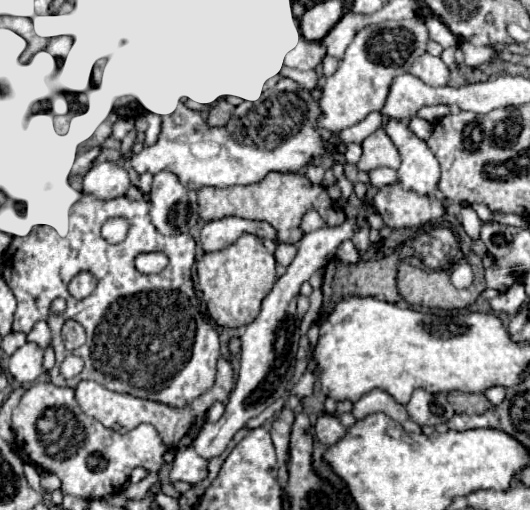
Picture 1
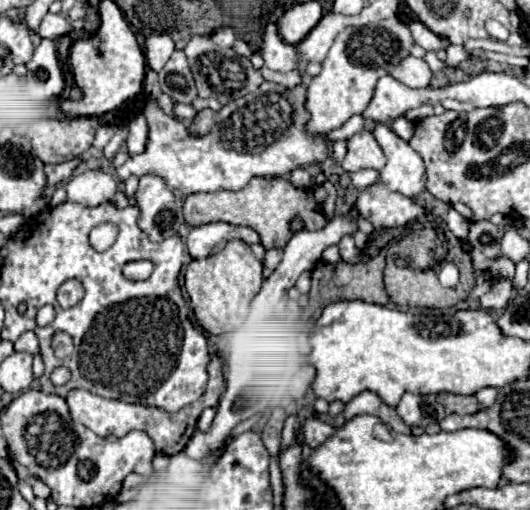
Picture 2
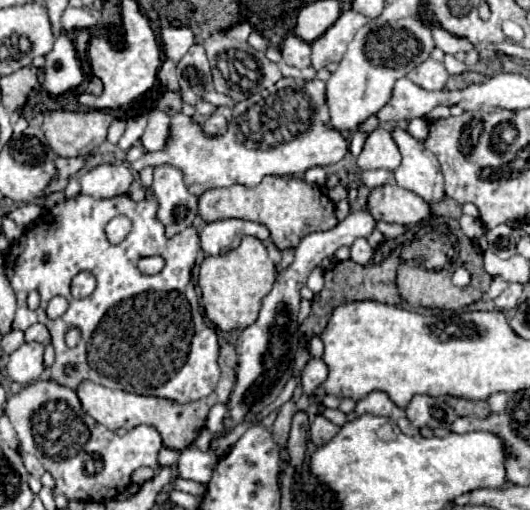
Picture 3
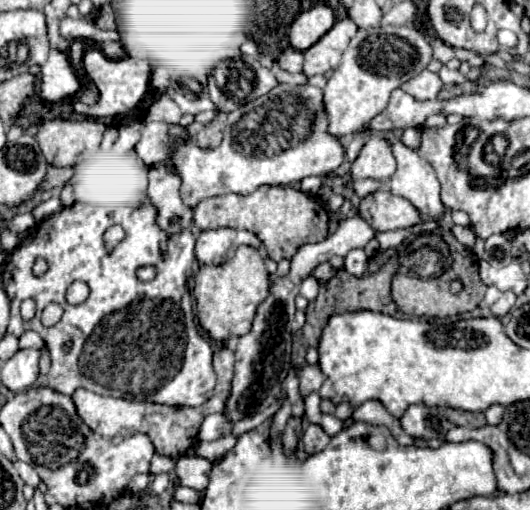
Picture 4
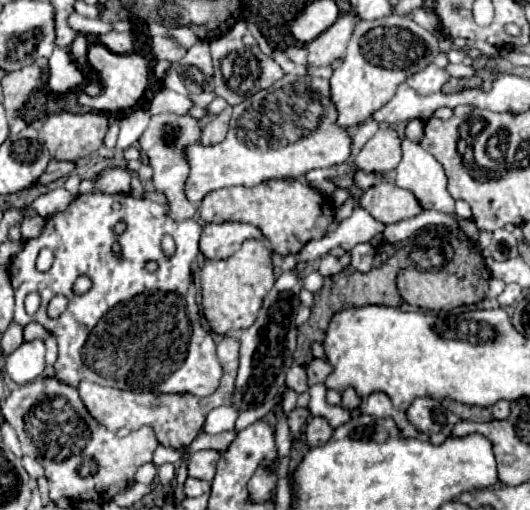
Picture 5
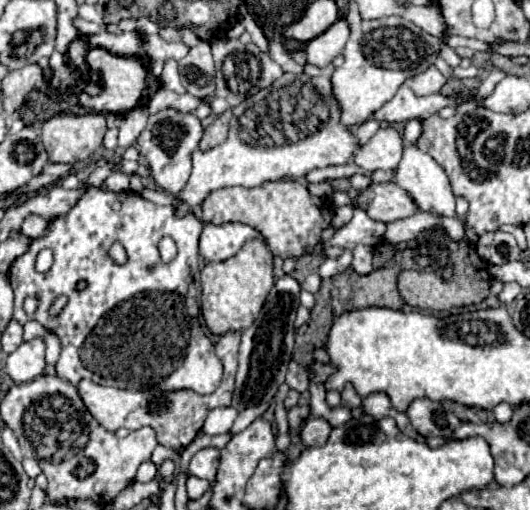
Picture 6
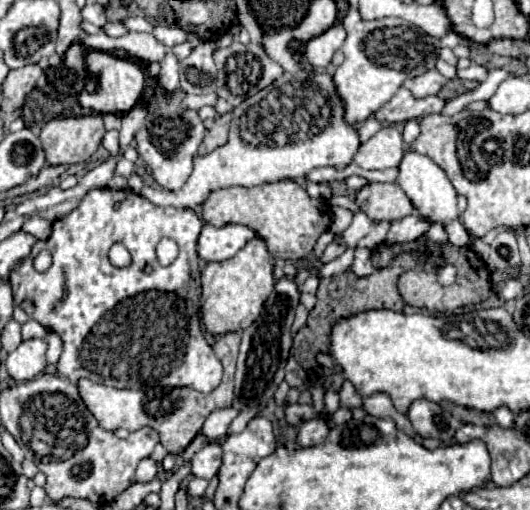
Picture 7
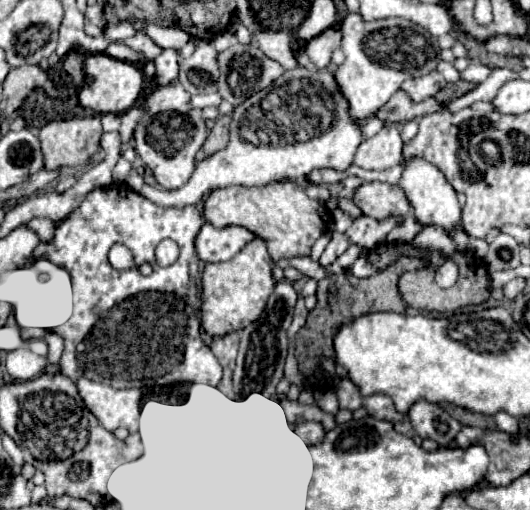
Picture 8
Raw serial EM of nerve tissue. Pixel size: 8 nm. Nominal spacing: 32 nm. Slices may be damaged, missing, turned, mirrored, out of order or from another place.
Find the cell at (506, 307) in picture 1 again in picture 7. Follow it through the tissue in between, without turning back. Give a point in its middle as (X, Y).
(510, 291)

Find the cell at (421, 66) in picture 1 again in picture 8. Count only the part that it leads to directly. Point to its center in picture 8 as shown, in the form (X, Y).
(422, 88)

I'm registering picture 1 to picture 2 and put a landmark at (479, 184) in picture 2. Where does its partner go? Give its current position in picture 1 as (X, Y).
(494, 186)

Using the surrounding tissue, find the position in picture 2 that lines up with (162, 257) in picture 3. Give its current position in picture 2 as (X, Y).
(149, 263)

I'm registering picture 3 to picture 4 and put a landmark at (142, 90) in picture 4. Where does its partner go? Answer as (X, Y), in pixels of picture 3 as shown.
(147, 82)

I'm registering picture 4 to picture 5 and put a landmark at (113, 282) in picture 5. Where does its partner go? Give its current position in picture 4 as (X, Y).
(108, 290)

